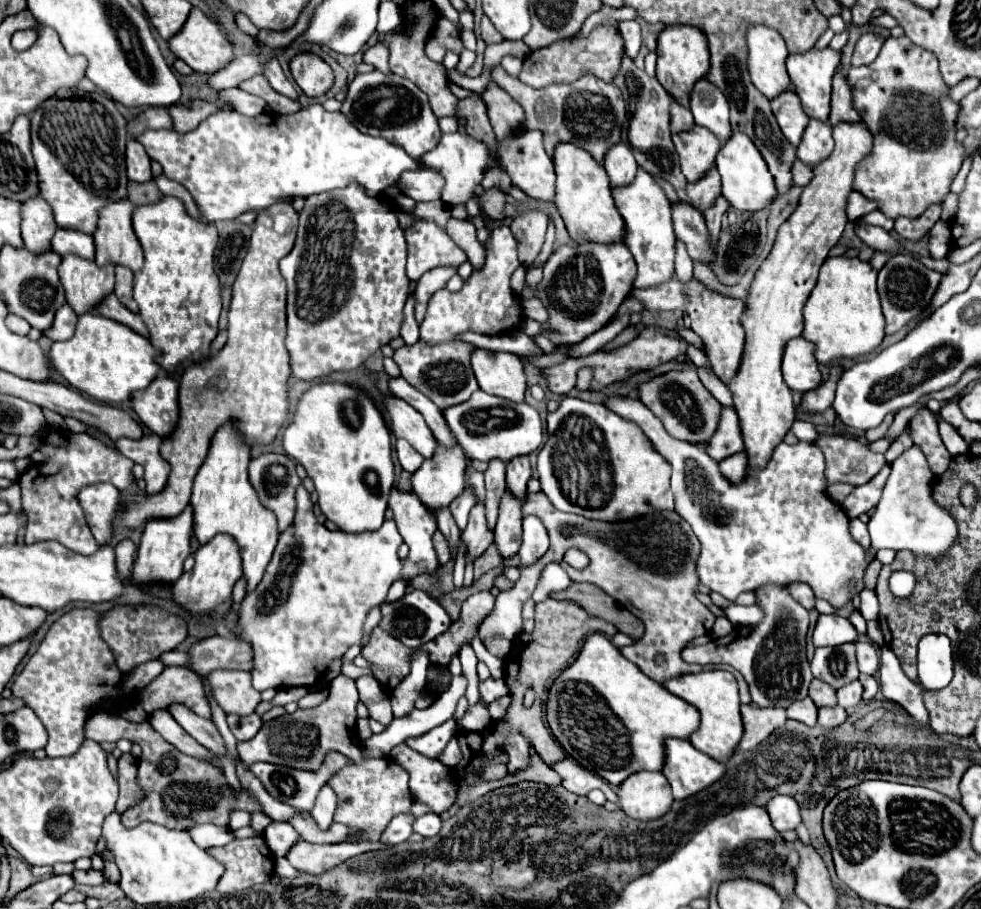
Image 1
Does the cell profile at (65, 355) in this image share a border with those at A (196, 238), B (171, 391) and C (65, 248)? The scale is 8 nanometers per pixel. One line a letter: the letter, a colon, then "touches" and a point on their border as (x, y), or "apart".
A: touches (158, 354)
B: touches (146, 388)
C: apart

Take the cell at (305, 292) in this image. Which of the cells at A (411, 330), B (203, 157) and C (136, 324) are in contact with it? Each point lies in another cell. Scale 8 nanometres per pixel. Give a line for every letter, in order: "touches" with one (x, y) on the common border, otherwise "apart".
A: touches (403, 315)
B: touches (345, 187)
C: apart

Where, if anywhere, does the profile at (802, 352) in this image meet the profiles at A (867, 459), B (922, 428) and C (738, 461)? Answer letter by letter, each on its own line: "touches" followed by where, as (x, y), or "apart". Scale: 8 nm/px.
A: apart
B: apart
C: apart

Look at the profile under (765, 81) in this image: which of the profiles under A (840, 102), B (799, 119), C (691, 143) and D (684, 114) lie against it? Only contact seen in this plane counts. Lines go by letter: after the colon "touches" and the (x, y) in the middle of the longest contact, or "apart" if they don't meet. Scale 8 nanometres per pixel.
A: apart
B: touches (778, 94)
C: apart
D: apart

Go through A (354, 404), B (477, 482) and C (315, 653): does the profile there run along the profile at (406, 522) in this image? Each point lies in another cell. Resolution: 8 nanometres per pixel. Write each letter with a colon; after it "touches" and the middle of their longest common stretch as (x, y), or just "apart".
A: touches (389, 495)
B: apart
C: touches (398, 530)

